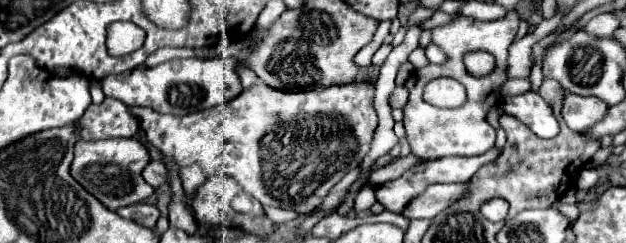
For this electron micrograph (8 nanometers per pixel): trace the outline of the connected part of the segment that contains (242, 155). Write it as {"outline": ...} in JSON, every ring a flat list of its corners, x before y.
{"outline":[[258,82,222,106,188,116,158,114,146,108,130,108,130,112,140,120,148,142,154,144,162,154,174,158,176,164,188,166,198,162,206,176,220,172,230,174,260,204,294,210,296,214,310,214,316,210,332,186,336,186,346,172,364,160,364,156,370,152,374,130,378,126,378,116,374,110,374,86,368,82,350,82,346,86,328,86,302,92,284,92]]}

